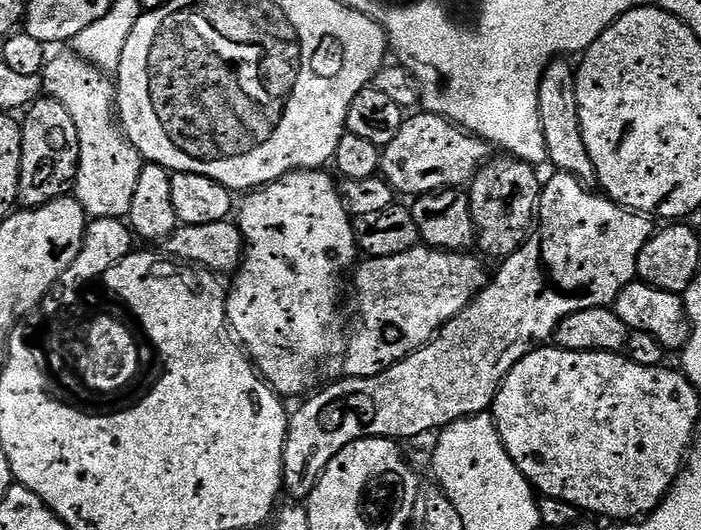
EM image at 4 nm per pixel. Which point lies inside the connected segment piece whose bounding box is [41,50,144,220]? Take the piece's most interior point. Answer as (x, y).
(109, 165)

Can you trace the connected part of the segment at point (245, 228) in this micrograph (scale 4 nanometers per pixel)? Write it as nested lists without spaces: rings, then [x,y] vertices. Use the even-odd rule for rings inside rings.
[[[314,168],[288,172],[273,184],[247,193],[243,197],[244,205],[238,208],[238,227],[244,238],[244,251],[240,267],[231,277],[232,288],[230,284],[226,292],[228,323],[231,331],[236,331],[235,339],[246,349],[257,372],[281,398],[303,397],[317,387],[312,371],[327,354],[332,327],[340,320],[344,271],[348,267],[349,271],[358,260],[353,217],[337,182],[335,184],[326,173]]]

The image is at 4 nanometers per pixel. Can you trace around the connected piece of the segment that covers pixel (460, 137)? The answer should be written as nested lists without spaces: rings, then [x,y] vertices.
[[[421,111],[419,115],[409,115],[402,130],[398,130],[398,138],[383,148],[380,157],[383,178],[401,197],[407,198],[441,192],[444,188],[460,190],[471,184],[476,173],[490,159],[488,141],[472,135],[451,120],[435,116],[433,112]]]

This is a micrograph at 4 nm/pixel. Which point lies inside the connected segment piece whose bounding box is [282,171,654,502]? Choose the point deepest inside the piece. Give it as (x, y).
(583, 251)

